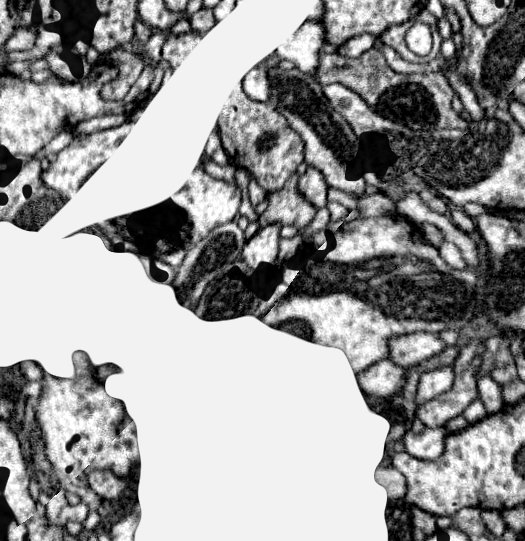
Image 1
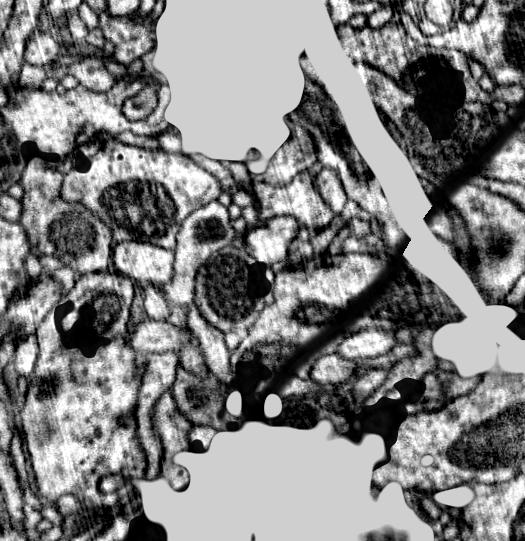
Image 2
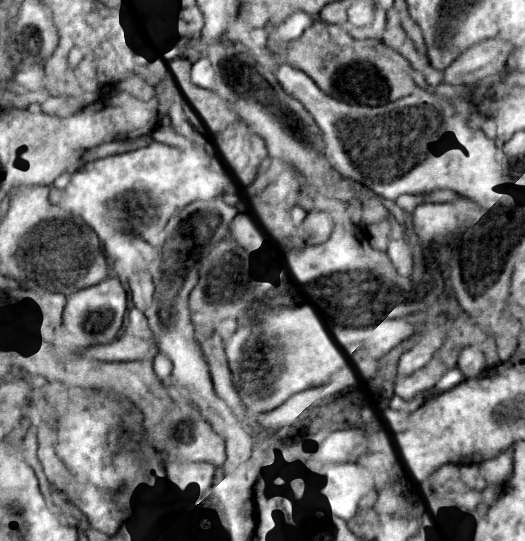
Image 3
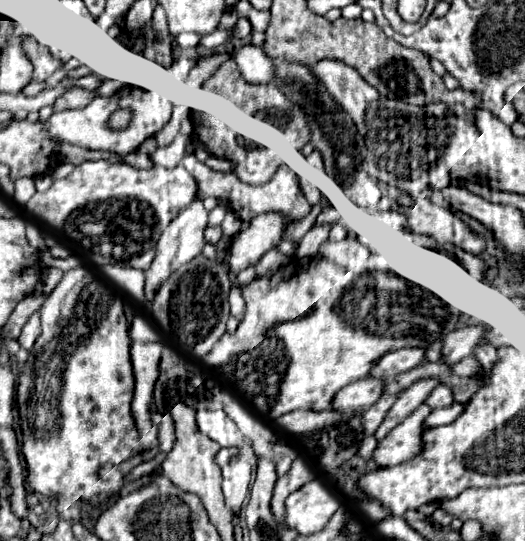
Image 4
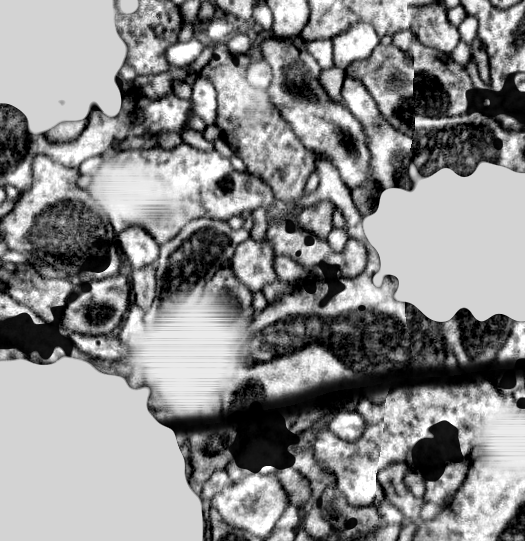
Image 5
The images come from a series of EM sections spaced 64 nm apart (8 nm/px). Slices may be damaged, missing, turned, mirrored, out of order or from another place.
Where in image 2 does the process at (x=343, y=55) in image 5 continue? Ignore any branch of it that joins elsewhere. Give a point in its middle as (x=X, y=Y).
(x=378, y=20)

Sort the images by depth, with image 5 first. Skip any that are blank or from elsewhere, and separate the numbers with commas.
5, 3, 1, 2, 4

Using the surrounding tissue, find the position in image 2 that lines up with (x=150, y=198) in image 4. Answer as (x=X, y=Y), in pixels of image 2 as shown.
(x=170, y=187)

